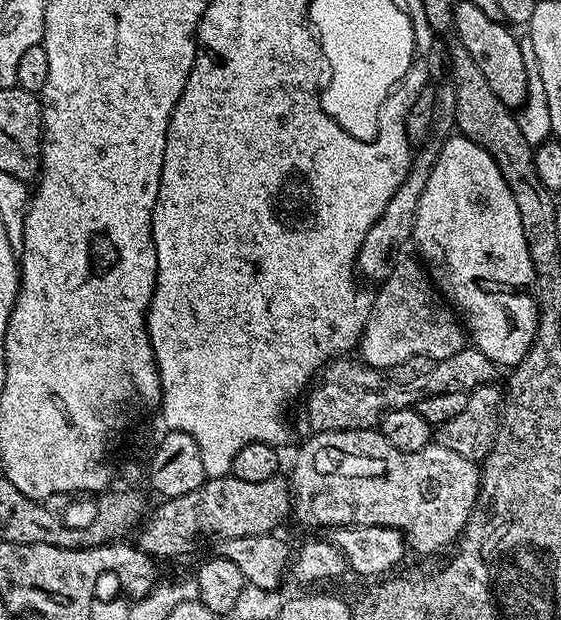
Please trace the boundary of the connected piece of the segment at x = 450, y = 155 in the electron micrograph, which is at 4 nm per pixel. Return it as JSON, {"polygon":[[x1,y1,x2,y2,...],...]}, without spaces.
{"polygon":[[451,134,443,143,446,144,438,147,428,185,424,185,424,193,416,209,412,243,415,248,418,246,417,254,435,288,460,316,469,342,495,365,510,369,528,353,538,324,538,303,531,291,534,270,532,257,528,257,528,241,524,241,524,225,520,225,520,213,516,210,512,189,504,185,504,177,500,177,496,161,492,161,480,145,468,141,463,135]]}

